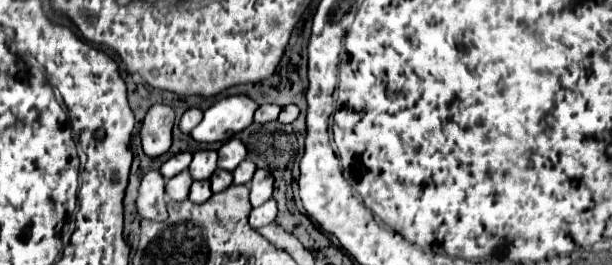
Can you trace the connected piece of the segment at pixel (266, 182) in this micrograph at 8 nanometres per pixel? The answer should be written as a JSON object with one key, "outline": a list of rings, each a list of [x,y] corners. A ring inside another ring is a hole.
{"outline":[[[256,169],[254,177],[250,181],[250,203],[252,203],[252,207],[258,207],[272,197],[272,183],[274,183],[274,177],[270,175],[270,171]]]}

